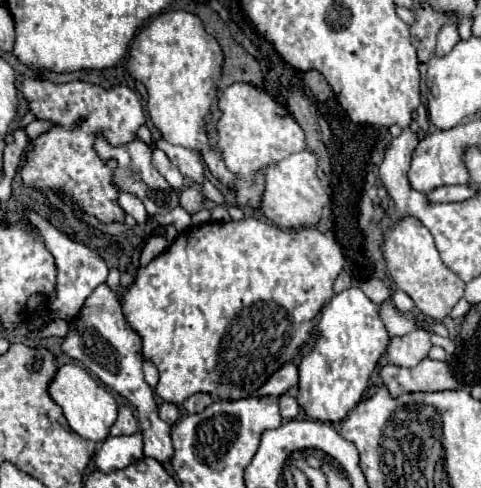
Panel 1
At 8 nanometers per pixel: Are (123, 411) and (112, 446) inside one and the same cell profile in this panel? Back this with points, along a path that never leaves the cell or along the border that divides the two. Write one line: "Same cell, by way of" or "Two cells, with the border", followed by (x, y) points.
Two cells, with the border (109, 435), (130, 435), (135, 434), (137, 431), (139, 431)

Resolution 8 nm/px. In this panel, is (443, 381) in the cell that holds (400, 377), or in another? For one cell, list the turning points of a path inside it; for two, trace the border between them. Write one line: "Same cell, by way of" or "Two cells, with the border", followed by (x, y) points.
Same cell, by way of (419, 383)

